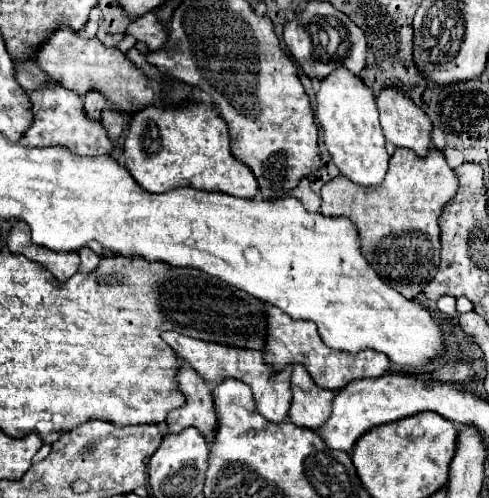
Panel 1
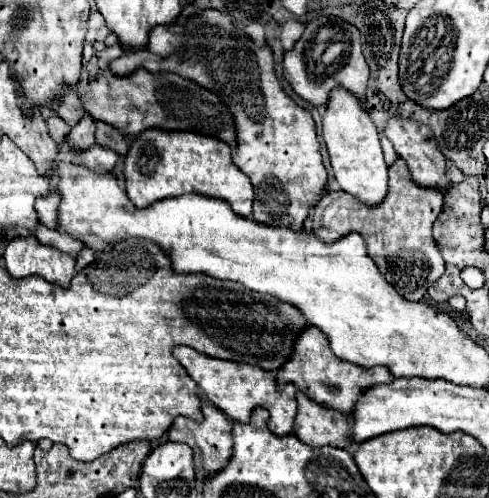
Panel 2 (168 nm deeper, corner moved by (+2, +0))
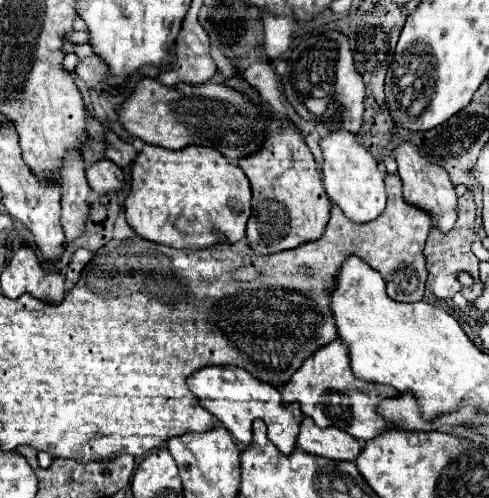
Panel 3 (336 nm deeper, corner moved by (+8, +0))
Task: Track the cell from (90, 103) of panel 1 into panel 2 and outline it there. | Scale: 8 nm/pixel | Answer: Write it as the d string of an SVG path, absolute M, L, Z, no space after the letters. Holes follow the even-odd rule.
M86 114L68 134L66 144L70 146L70 150L88 150L90 146L94 146L94 120Z

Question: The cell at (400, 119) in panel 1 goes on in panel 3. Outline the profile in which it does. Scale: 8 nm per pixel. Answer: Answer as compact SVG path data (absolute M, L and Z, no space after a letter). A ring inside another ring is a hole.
M400 142L394 148L392 154L398 162L398 174L404 182L404 198L408 204L418 206L426 212L430 212L436 218L436 224L442 232L452 230L454 222L456 222L456 192L454 192L454 184L448 178L448 172L432 162L428 162L422 154L420 148L412 142Z

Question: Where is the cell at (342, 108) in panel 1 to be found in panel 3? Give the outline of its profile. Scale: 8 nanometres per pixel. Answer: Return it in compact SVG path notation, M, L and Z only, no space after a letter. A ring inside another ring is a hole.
M334 130L328 136L320 138L320 150L324 154L324 188L334 204L356 224L370 222L382 214L386 208L386 190L384 190L384 172L380 172L376 158L362 144L360 134L348 130Z

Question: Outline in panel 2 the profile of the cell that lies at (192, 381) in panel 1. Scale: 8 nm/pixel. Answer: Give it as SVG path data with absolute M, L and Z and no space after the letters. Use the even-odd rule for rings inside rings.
M202 402L202 412L204 412L204 422L194 422L188 418L176 418L172 428L168 430L168 440L170 442L182 442L188 444L194 450L194 472L196 472L196 480L198 482L206 482L208 478L216 476L218 470L226 468L226 464L230 462L232 456L232 422L230 418L226 418L226 414L222 414L222 410L218 410L216 406L210 406L210 402Z

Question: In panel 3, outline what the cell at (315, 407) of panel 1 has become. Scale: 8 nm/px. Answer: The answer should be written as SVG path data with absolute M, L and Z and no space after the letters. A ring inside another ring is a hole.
M304 416L298 434L298 448L332 460L356 460L362 444L340 428L318 428L308 416Z

